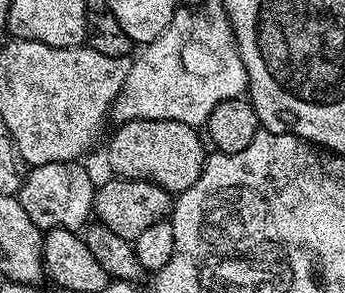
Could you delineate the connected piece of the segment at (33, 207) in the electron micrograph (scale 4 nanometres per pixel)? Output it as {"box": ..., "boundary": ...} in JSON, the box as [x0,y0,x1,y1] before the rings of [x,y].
{"box":[18,161,96,231],"boundary":[[[58,161],[57,163],[45,163],[44,165],[34,166],[30,170],[25,183],[18,191],[21,207],[25,207],[25,215],[33,219],[33,223],[41,231],[48,229],[70,229],[79,231],[92,220],[93,210],[95,208],[95,190],[96,182],[91,182],[91,177],[87,174],[87,169],[79,161]]]}

